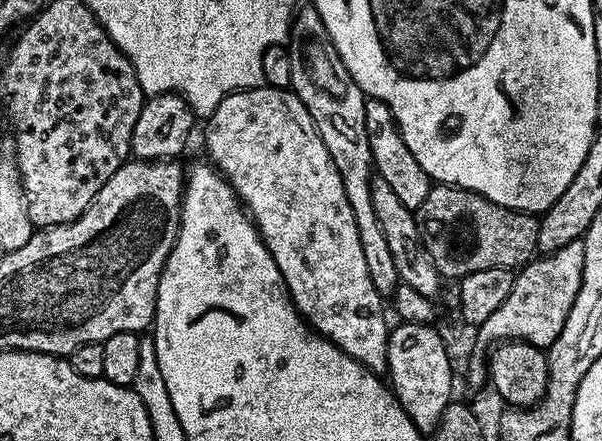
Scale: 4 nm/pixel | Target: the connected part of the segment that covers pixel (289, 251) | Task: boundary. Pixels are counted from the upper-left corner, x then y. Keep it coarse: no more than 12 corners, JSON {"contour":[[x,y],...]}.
{"contour":[[282,87],[227,95],[207,155],[300,315],[374,375],[389,322],[345,185]]}

